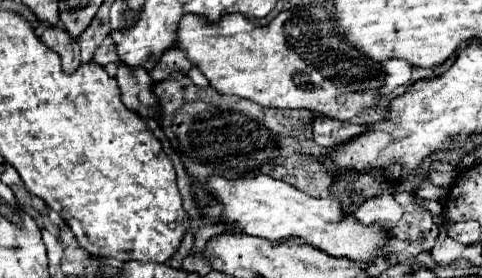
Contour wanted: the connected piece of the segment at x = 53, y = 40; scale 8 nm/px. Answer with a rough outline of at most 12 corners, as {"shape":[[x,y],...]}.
{"shape":[[47,25],[41,41],[59,53],[65,73],[81,65],[77,39]]}

